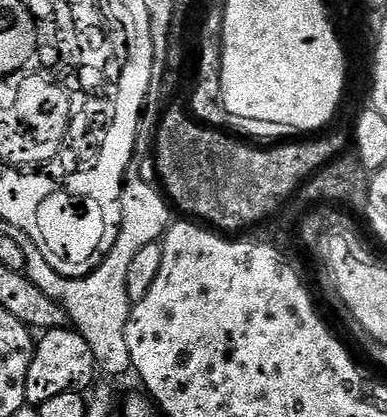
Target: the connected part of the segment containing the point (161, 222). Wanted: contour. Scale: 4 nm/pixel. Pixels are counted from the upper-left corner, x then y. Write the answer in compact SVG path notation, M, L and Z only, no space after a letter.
M132 179L124 184L121 192L121 228L115 245L111 253L107 253L104 261L89 275L69 279L67 282L66 276L51 269L51 265L47 265L47 257L43 257L43 253L36 250L25 261L23 274L32 283L39 285L39 289L43 289L43 293L47 293L51 301L59 301L63 305L68 322L85 338L87 345L94 348L116 335L117 338L124 336L131 310L127 293L127 272L131 261L145 246L161 243L171 223L171 207L162 188L157 185L152 187L145 179Z

